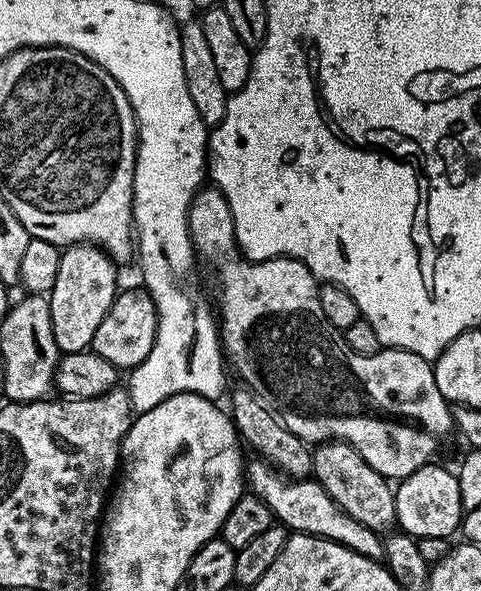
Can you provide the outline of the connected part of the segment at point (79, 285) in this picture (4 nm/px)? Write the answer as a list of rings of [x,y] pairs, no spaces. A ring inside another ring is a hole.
[[[80,243],[66,246],[61,252],[61,271],[57,271],[57,283],[53,283],[49,300],[53,319],[53,339],[60,354],[82,353],[91,349],[93,335],[101,327],[101,319],[115,301],[116,262],[112,261],[98,245]]]

